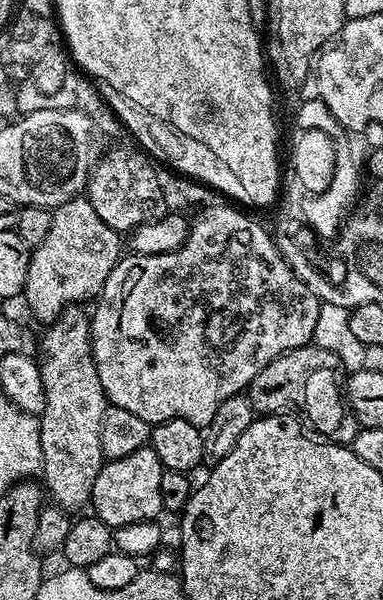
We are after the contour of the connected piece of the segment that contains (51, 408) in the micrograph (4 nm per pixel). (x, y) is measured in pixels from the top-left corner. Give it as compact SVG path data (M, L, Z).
M82 306L65 308L40 336L40 367L46 395L40 417L40 476L46 479L44 488L49 499L71 514L90 504L96 474L100 474L104 463L100 450L100 422L108 407L106 391L100 386L100 374L96 374L92 354L91 313L84 309Z

